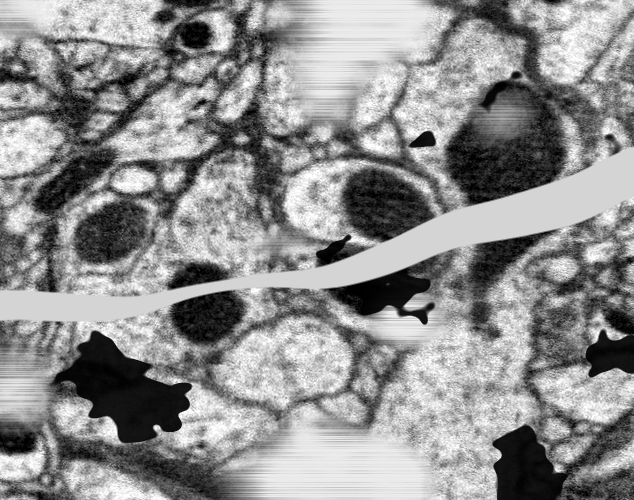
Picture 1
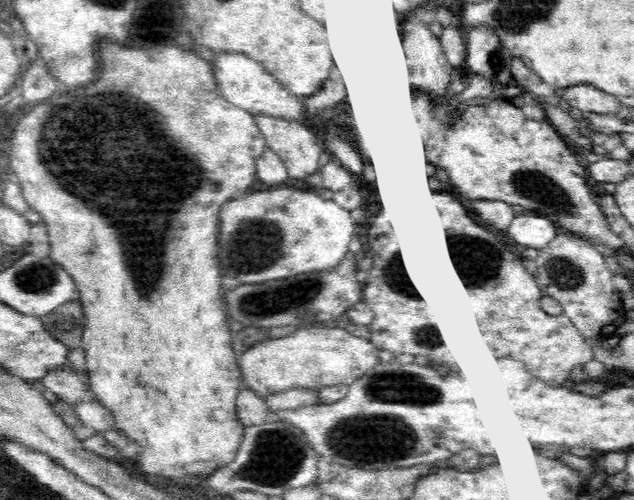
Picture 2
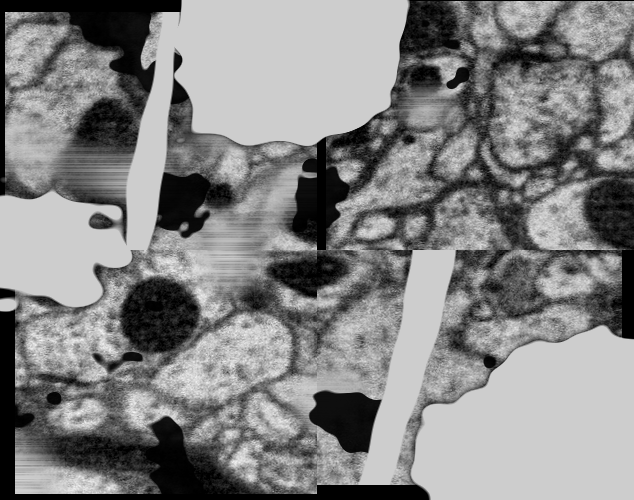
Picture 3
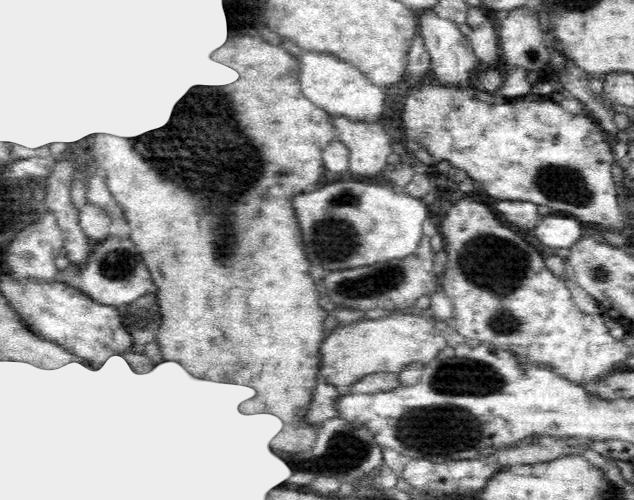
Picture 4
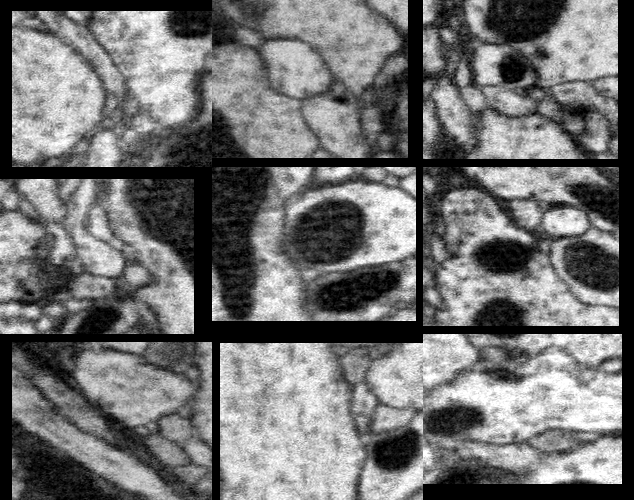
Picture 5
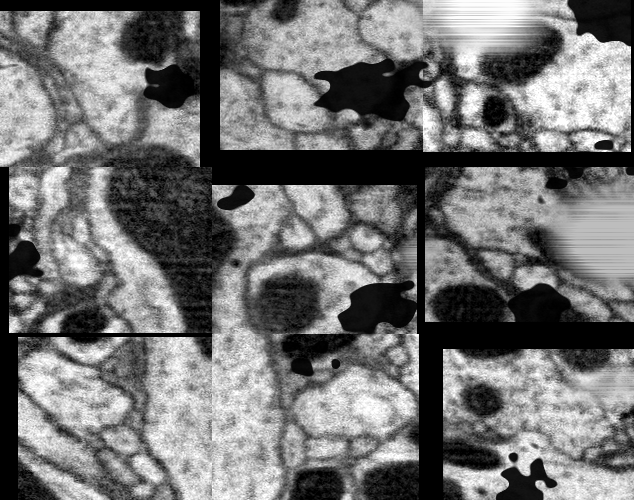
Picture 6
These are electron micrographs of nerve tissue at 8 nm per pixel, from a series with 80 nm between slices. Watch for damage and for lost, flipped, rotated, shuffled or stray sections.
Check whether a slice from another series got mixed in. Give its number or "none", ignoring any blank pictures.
none

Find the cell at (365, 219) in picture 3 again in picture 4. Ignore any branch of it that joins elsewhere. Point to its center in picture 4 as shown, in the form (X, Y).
(558, 232)

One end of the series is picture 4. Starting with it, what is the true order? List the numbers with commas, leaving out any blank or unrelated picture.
4, 2, 6, 5, 1, 3

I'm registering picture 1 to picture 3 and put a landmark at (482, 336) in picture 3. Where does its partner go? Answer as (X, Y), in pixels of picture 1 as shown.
(530, 386)

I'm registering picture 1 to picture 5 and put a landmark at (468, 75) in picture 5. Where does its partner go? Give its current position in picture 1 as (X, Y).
(236, 34)

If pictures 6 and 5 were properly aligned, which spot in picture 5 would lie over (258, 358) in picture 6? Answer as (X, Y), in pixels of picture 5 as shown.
(306, 309)

